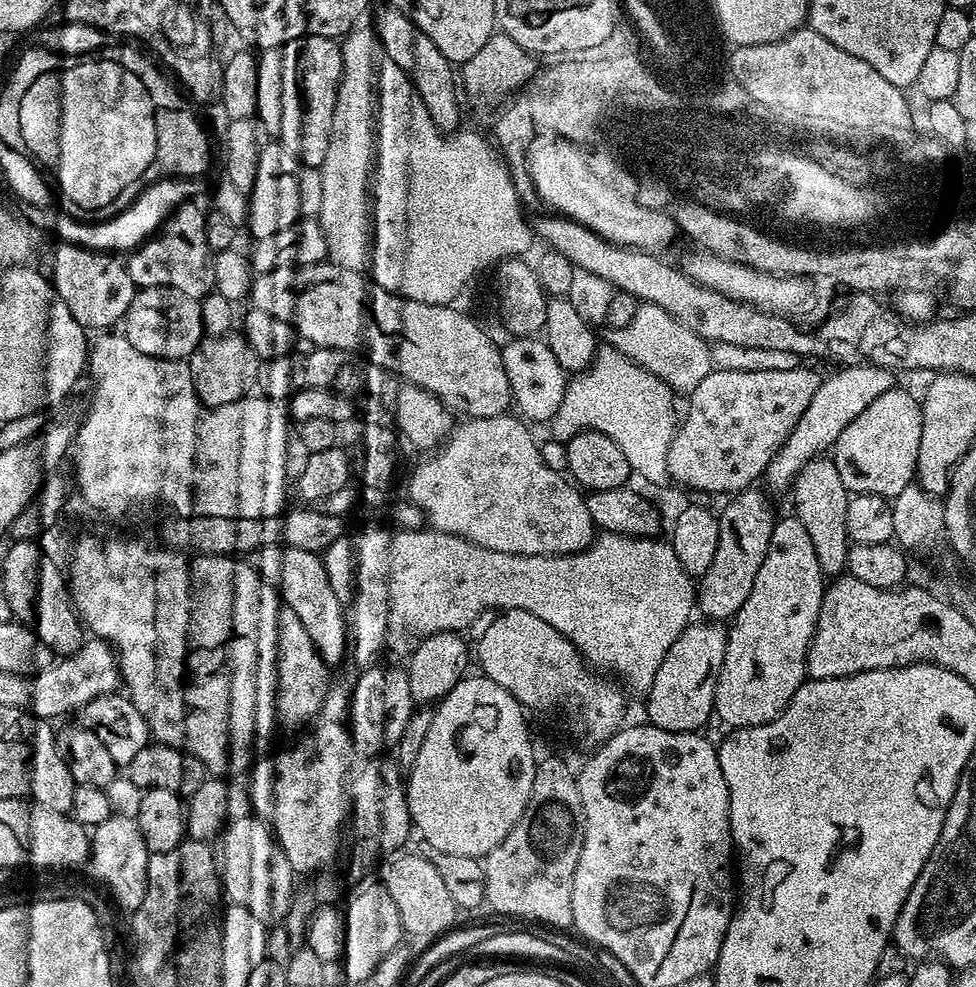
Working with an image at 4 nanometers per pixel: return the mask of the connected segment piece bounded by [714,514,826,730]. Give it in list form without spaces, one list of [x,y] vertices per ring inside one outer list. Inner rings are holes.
[[[792,514],[785,520],[784,517],[777,519],[770,534],[770,550],[766,550],[766,559],[758,566],[758,578],[754,578],[750,598],[742,602],[728,628],[726,658],[716,683],[714,712],[729,729],[769,724],[794,698],[808,676],[808,647],[812,645],[818,614],[822,610],[825,587],[826,577],[818,566],[818,554],[814,554],[814,542],[810,542],[806,526]]]

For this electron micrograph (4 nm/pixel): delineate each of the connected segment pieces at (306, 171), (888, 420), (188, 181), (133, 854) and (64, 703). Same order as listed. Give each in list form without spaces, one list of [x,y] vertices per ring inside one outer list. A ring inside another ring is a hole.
[[[279,142],[264,145],[262,158],[258,158],[258,178],[254,178],[252,191],[248,193],[247,231],[252,231],[253,241],[278,234],[294,222],[315,217],[322,206],[322,178],[319,168],[311,168],[290,154]]]
[[[894,386],[890,390],[886,390],[886,394],[878,394],[878,398],[874,398],[874,402],[870,402],[870,406],[866,406],[866,410],[862,410],[862,414],[858,414],[858,418],[854,418],[854,422],[850,422],[850,426],[846,426],[846,430],[842,430],[842,434],[838,434],[838,442],[831,449],[830,458],[838,466],[838,475],[842,478],[842,486],[846,486],[849,493],[861,492],[862,494],[878,494],[885,498],[893,498],[916,480],[918,441],[922,439],[922,410],[920,405],[921,401],[917,397],[915,400],[910,393],[903,392],[900,386]]]
[[[200,168],[200,172],[160,172],[158,180],[150,183],[127,208],[123,208],[109,220],[102,220],[104,228],[94,228],[88,222],[88,236],[100,236],[100,240],[104,240],[100,251],[109,254],[124,254],[133,248],[139,248],[179,204],[196,198],[200,192],[200,183],[209,172],[210,168]]]
[[[111,816],[102,822],[102,826],[90,832],[90,865],[92,872],[108,887],[107,895],[114,901],[115,907],[125,914],[138,910],[146,894],[146,870],[150,853],[142,838],[142,830],[136,818]]]
[[[88,638],[74,655],[57,659],[33,676],[21,678],[19,709],[52,722],[55,716],[64,716],[67,712],[79,713],[86,702],[94,702],[94,698],[117,691],[121,684],[118,657],[112,651],[112,645],[104,640]]]

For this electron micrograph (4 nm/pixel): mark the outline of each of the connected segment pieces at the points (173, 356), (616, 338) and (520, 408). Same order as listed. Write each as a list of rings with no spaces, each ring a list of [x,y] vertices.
[[[141,288],[130,302],[122,321],[122,334],[147,356],[163,360],[188,360],[192,351],[206,336],[202,324],[201,301],[173,288]]]
[[[641,303],[629,325],[611,329],[608,335],[608,342],[612,347],[626,354],[644,369],[650,370],[656,377],[662,378],[676,394],[691,394],[698,383],[714,370],[711,345],[674,319],[666,310],[653,304]]]
[[[517,336],[509,341],[508,345],[500,348],[500,353],[502,366],[506,366],[506,378],[510,382],[515,411],[533,425],[547,425],[554,414],[558,414],[558,406],[562,406],[569,377],[558,358],[554,358],[554,350],[550,350],[547,340],[536,336]]]

